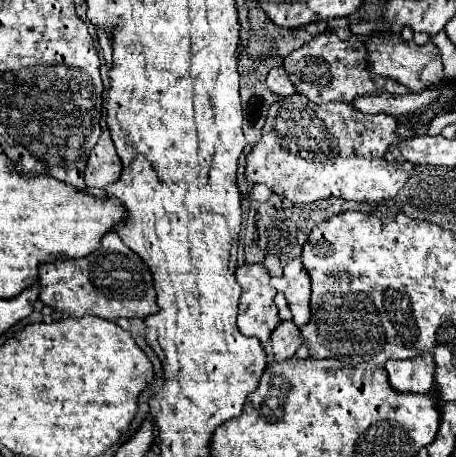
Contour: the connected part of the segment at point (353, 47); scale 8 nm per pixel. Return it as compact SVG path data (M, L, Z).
M335 33L319 35L303 47L295 49L285 57L283 67L289 73L295 91L299 95L305 95L313 103L351 103L353 99L369 95L371 91L393 91L395 87L393 79L377 77L375 73L369 73L369 69L365 69L365 45L357 37L343 41Z

